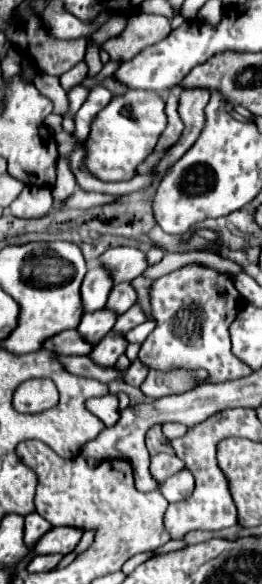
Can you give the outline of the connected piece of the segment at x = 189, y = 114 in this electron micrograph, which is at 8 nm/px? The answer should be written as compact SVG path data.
M182 89L178 111L182 115L182 121L186 123L186 129L184 129L180 141L168 149L166 157L156 167L158 173L162 173L170 165L174 165L192 147L192 143L196 143L196 137L200 137L200 133L204 129L204 107L208 105L208 99L210 99L208 89Z

